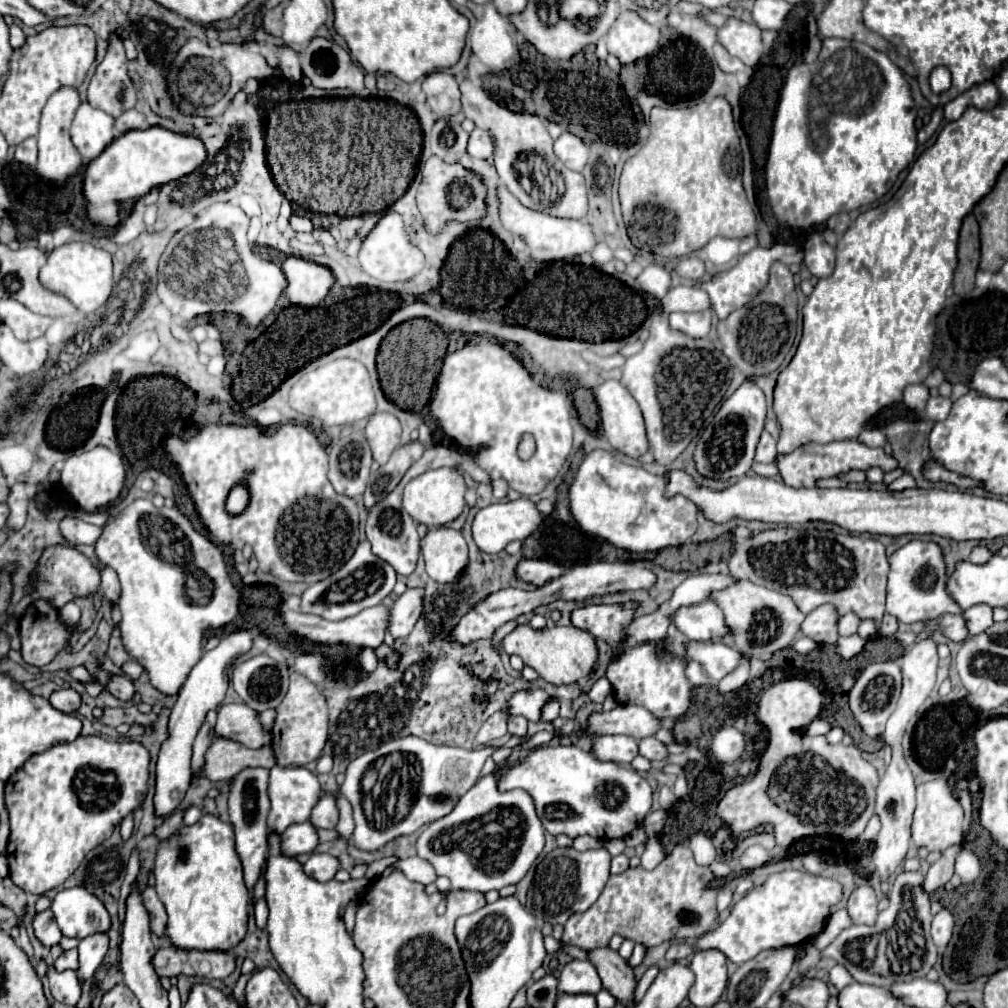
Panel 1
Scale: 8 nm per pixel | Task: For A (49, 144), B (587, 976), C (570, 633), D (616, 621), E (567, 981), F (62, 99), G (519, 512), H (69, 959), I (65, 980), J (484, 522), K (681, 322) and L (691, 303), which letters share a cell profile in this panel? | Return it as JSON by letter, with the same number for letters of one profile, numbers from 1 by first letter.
{"A":1,"B":2,"C":3,"D":4,"E":2,"F":1,"G":5,"H":6,"I":7,"J":5,"K":8,"L":9}

